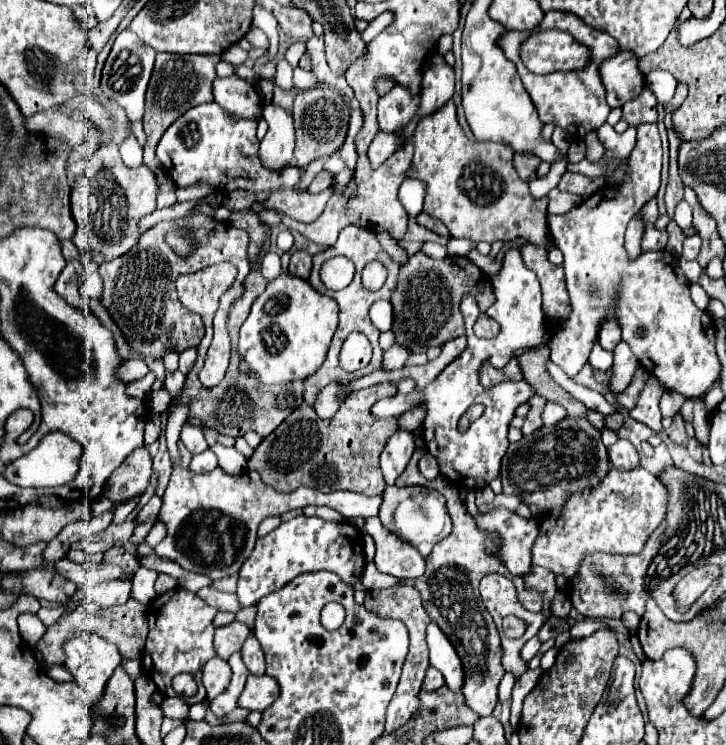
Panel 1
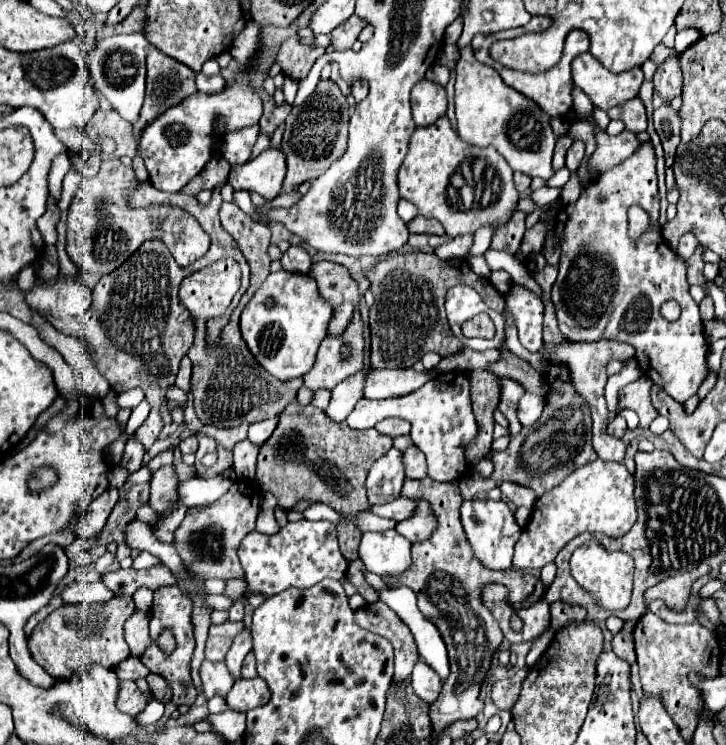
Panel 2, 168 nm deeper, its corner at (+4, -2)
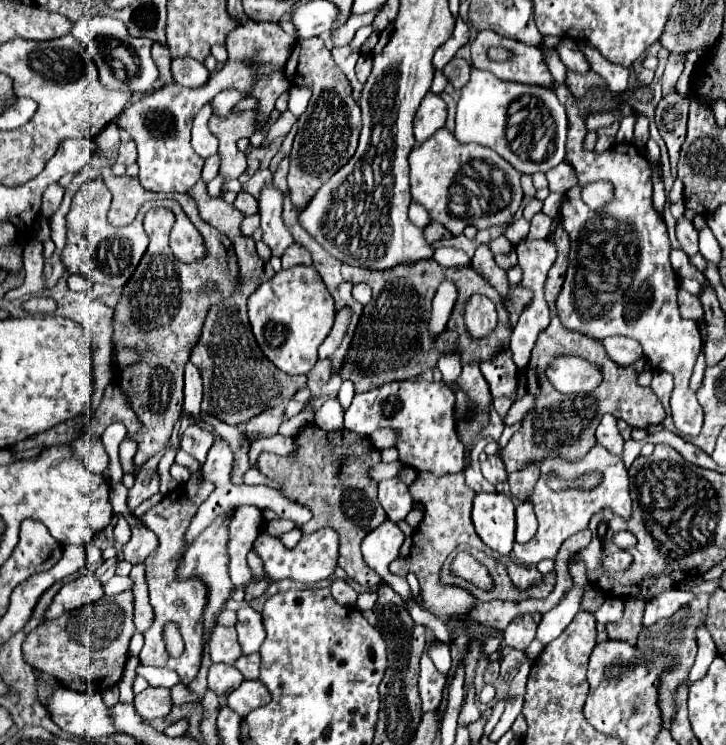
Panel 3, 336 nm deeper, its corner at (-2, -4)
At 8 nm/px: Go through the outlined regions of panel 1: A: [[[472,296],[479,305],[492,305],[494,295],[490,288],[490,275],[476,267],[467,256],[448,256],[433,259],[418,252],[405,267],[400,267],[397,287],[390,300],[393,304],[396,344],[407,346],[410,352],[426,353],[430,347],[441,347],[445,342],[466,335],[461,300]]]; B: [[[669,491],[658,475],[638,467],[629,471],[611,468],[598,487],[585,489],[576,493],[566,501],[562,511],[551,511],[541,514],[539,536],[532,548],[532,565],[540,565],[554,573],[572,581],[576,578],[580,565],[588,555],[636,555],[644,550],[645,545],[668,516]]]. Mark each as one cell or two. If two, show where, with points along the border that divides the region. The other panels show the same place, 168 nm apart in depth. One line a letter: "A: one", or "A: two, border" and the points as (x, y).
A: one
B: one

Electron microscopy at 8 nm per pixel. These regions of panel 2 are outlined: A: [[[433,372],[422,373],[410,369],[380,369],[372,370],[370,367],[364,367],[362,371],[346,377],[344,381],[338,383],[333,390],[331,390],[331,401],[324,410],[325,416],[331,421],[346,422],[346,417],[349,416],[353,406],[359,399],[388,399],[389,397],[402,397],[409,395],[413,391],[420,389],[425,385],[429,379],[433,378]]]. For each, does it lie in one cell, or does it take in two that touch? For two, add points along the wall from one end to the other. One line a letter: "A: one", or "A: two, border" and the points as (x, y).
A: two, border (372, 370), (369, 370), (364, 376), (362, 387), (364, 397)

